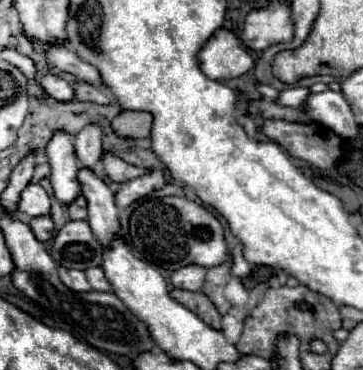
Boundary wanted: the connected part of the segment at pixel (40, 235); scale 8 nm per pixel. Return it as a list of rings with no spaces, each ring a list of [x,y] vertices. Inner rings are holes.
[[[41,215],[41,217],[33,217],[31,221],[29,221],[29,225],[31,225],[31,231],[33,231],[33,235],[39,239],[39,241],[47,241],[47,239],[51,239],[51,235],[53,235],[53,221],[51,221],[51,217],[49,215]]]

